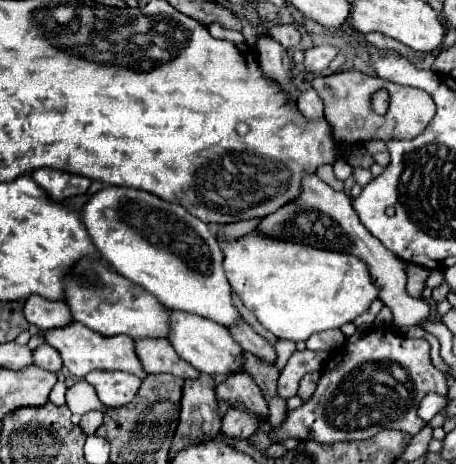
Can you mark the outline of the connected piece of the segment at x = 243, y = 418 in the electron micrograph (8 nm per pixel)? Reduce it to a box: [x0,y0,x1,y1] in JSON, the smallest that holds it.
[222,407,262,439]

